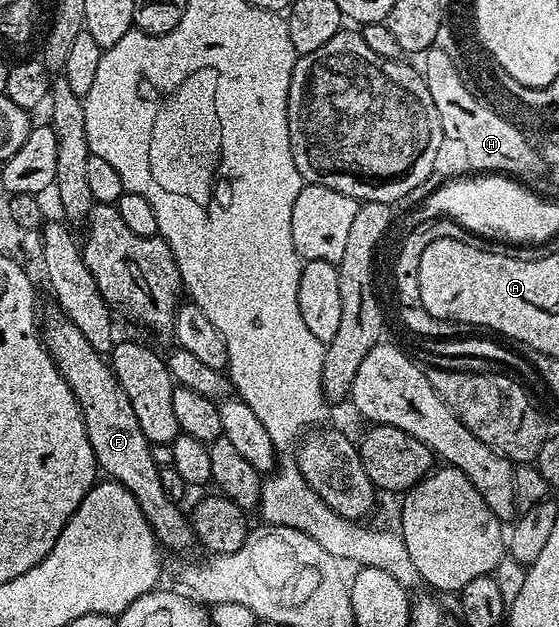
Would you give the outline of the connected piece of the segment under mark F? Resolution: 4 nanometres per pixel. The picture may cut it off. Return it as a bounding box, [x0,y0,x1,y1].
[39,307,195,552]

